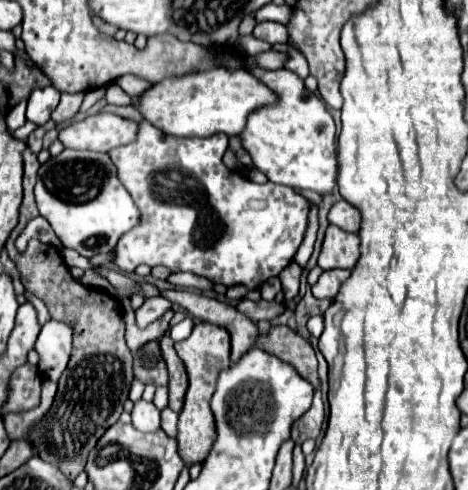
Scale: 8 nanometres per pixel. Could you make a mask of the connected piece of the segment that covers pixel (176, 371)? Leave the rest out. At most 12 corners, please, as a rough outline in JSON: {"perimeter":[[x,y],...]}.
{"perimeter":[[164,334],[160,348],[170,372],[170,408],[182,410],[188,372]]}

